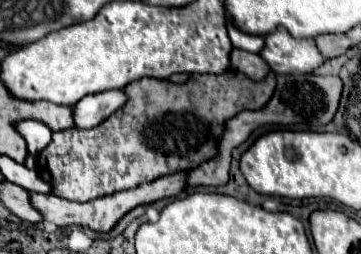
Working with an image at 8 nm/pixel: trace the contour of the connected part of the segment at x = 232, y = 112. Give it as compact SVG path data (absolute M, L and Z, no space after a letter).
M227 70L225 74L191 74L183 84L171 84L167 80L157 78L141 78L133 84L125 86L129 96L127 104L117 110L109 120L101 122L95 128L81 130L69 128L61 132L53 132L53 140L39 154L37 164L43 170L43 158L47 158L47 170L51 174L53 194L73 202L89 202L99 196L107 196L111 192L121 192L129 188L137 188L139 184L153 182L161 176L169 176L175 172L189 172L203 162L219 156L219 140L225 130L225 122L237 116L243 110L261 110L273 96L275 90L275 74L269 72L265 80L255 82L237 70Z

